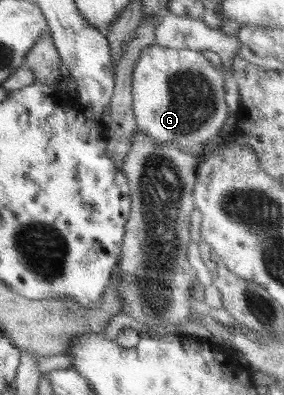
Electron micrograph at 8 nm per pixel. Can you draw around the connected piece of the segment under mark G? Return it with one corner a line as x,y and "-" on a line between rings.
156,42
143,50
133,75
132,109
139,131
160,143
175,142
179,150
193,152
196,146
206,143
209,138
217,136
229,116
225,103
225,78
222,69
216,68
200,51
173,49
158,45

